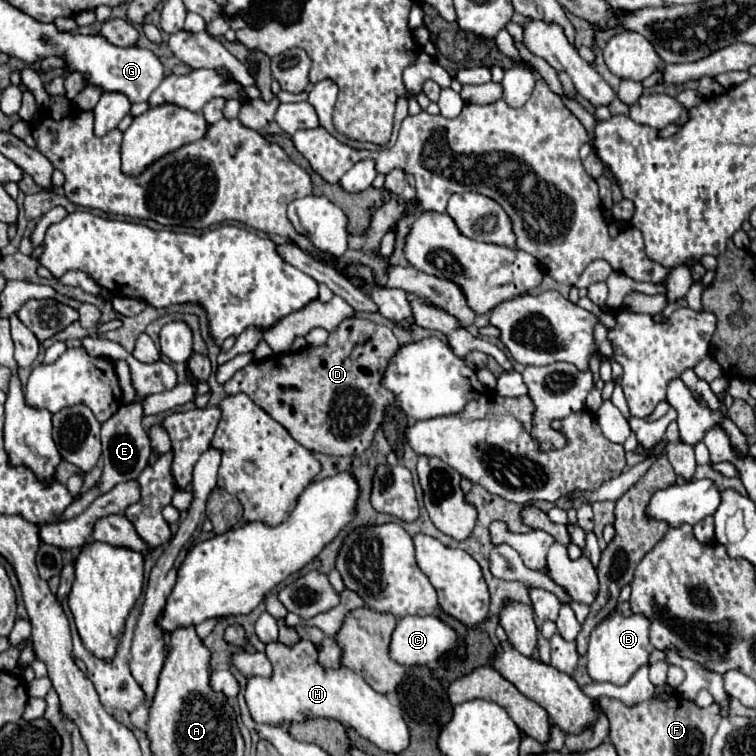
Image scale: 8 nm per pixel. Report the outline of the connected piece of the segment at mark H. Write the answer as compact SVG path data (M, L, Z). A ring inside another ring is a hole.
M279 641L269 643L267 657L273 665L273 677L249 677L245 691L247 707L257 723L287 725L317 717L335 719L353 727L361 737L383 751L403 753L409 747L409 729L397 701L389 695L379 695L361 675L347 667L323 669L317 663L315 647L309 641L299 641L295 647L285 647Z

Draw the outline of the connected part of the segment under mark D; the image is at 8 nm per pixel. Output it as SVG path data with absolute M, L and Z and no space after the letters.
M351 317L345 319L333 333L329 333L329 341L325 345L305 347L295 353L253 361L247 367L239 369L223 387L229 395L249 395L261 409L265 409L275 421L279 421L295 441L299 441L309 451L337 457L361 455L371 447L375 431L383 423L385 409L395 403L395 395L391 395L391 391L381 385L383 371L387 371L387 363L391 361L391 355L395 355L395 351L399 351L399 341L389 327Z

